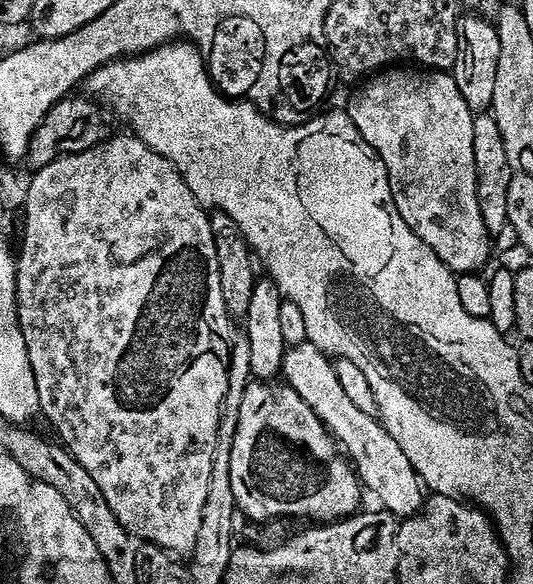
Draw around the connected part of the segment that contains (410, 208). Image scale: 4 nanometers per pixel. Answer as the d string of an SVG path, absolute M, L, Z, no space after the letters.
M395 67L390 71L383 71L372 76L363 87L364 89L352 99L349 112L357 131L365 139L365 143L369 143L369 147L373 147L373 151L385 163L393 191L393 199L397 203L397 211L401 211L401 219L405 219L407 226L439 256L441 263L446 265L452 273L456 275L478 274L479 268L491 257L493 237L487 232L485 219L481 219L481 207L477 203L477 167L475 166L475 152L473 151L473 127L475 126L476 114L472 113L469 103L465 103L465 95L461 95L461 91L457 91L454 76L447 71L420 71L415 67Z

